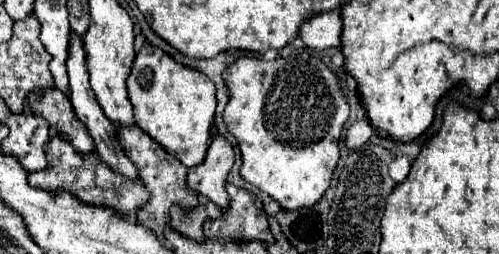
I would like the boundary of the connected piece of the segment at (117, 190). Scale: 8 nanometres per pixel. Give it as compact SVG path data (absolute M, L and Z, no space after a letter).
M52 136L48 140L48 166L44 170L32 172L28 176L28 182L30 182L30 186L42 188L46 192L64 190L64 192L76 196L84 204L112 208L122 218L132 218L138 212L138 208L142 208L150 198L148 190L140 182L132 182L132 180L112 172L108 166L104 166L96 158L96 154L84 154L84 156L78 154L68 140L58 138L58 136Z

